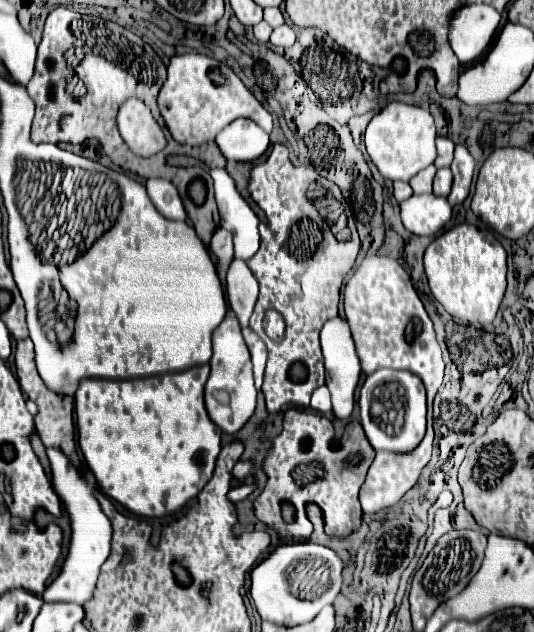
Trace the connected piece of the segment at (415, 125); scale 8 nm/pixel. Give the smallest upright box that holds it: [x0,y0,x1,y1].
[365,102,435,180]

